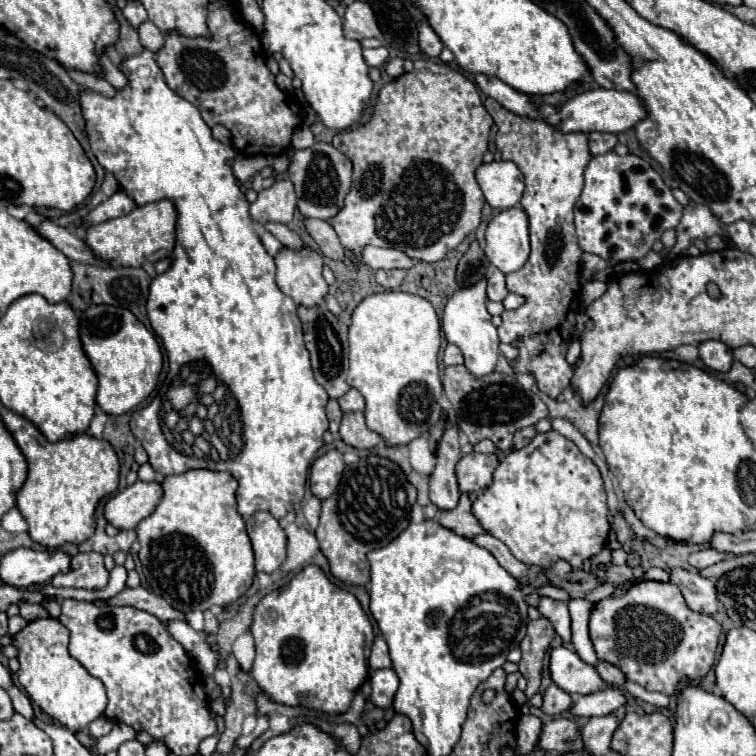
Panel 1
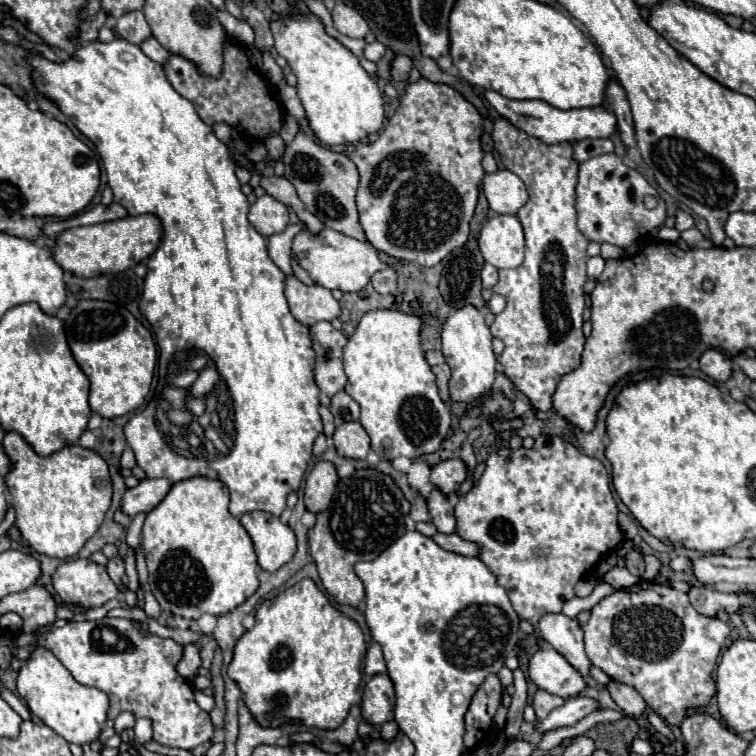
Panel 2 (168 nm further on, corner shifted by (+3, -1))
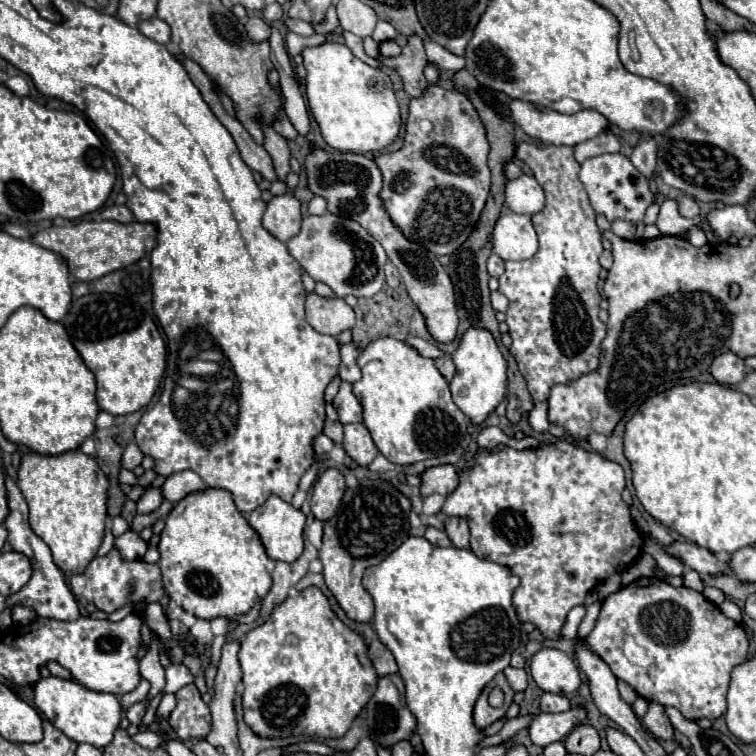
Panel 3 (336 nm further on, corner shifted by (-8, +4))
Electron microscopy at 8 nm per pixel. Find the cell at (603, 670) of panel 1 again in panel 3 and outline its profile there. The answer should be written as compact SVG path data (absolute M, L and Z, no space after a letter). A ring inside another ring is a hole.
M654 703L650 705L648 713L644 715L642 719L644 727L656 737L656 739L668 739L668 741L674 741L674 727L670 725L666 713L664 713L664 707L660 703Z

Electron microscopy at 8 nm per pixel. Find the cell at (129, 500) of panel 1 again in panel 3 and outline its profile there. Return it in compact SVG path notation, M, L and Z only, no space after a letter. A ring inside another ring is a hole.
M180 471L180 473L174 473L166 479L166 483L162 485L162 493L164 493L164 499L172 501L172 503L178 503L180 499L184 499L186 495L190 493L196 493L196 491L204 491L206 489L206 483L200 479L200 475L196 475L194 471Z

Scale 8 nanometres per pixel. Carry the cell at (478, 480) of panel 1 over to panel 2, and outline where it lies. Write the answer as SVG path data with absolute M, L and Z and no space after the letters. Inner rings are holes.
M453 458L453 460L445 460L439 462L433 472L431 472L431 482L433 486L437 486L443 494L451 494L455 490L459 490L461 482L467 478L469 470L465 466L465 462L461 458Z

